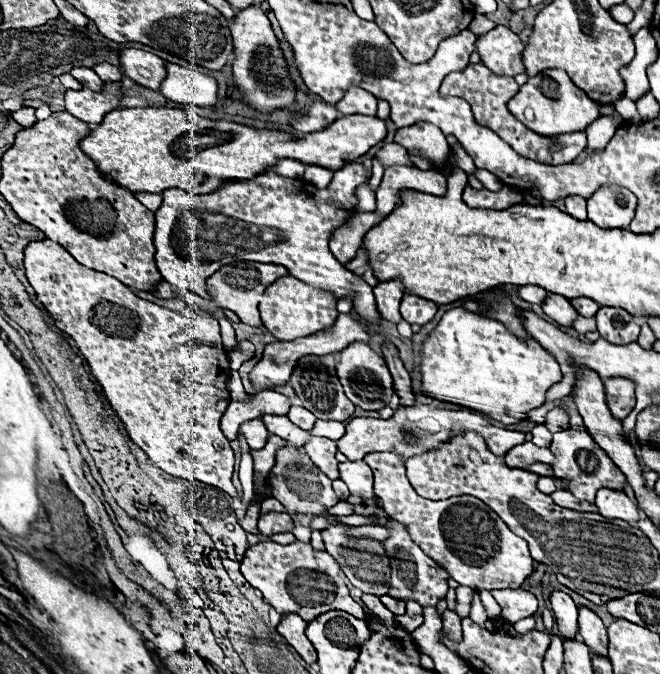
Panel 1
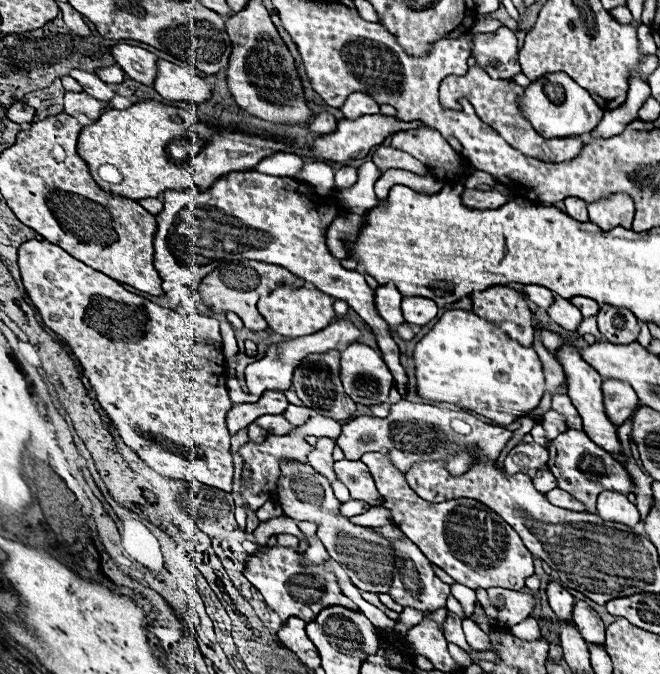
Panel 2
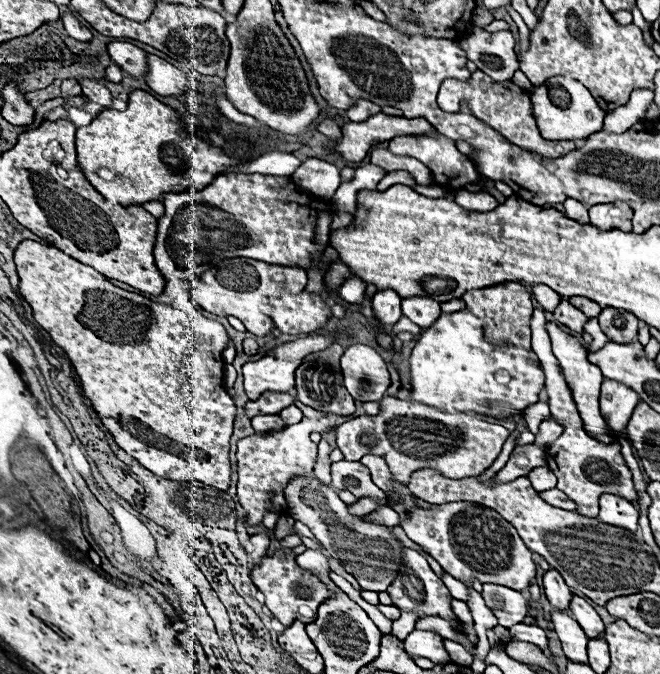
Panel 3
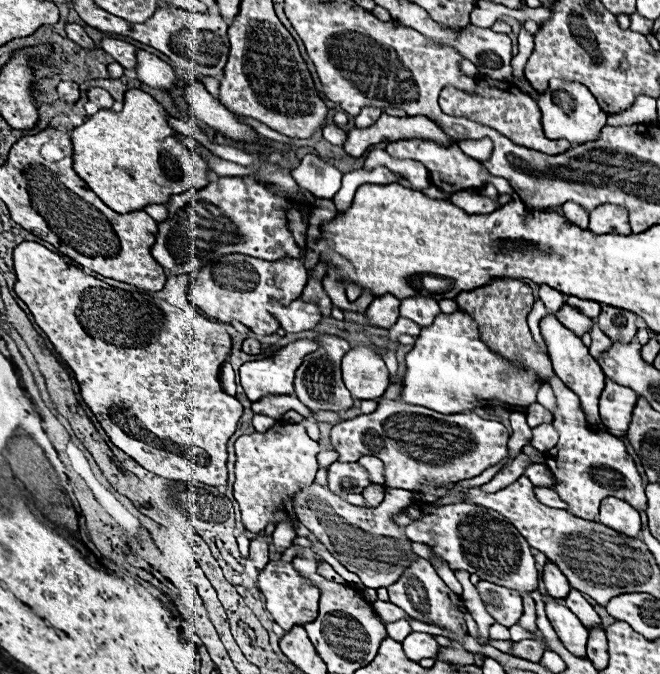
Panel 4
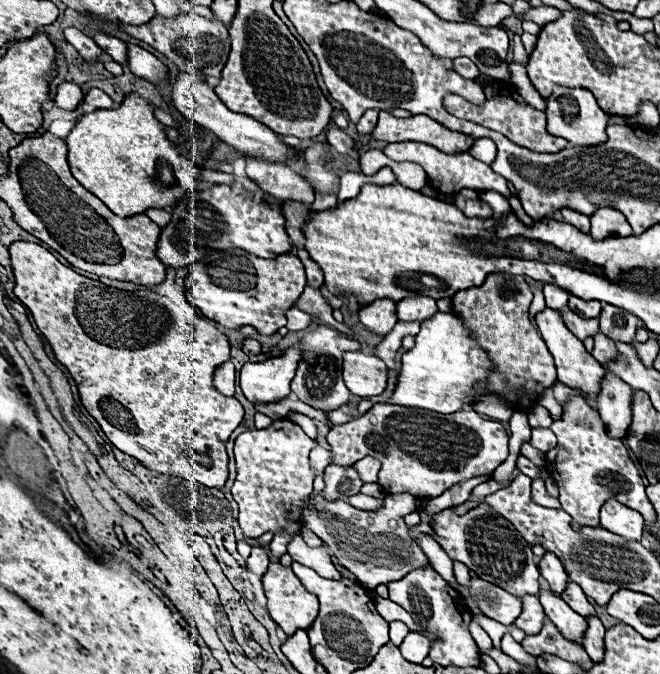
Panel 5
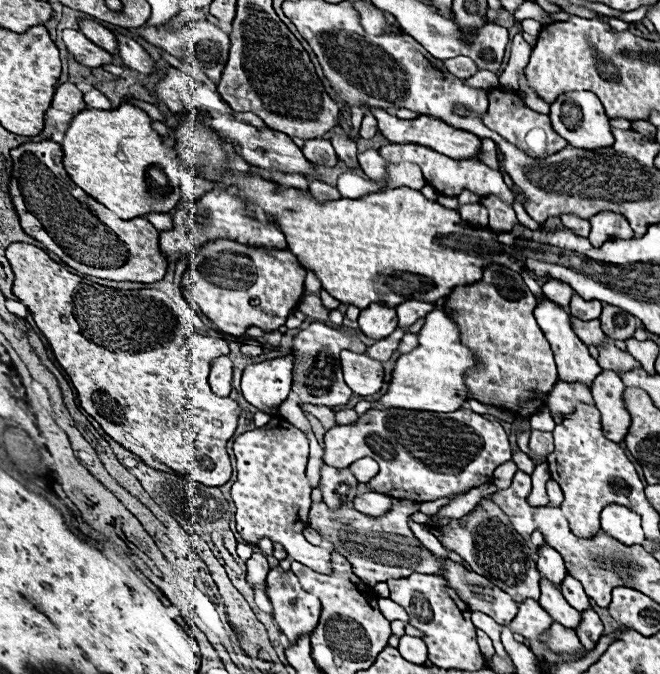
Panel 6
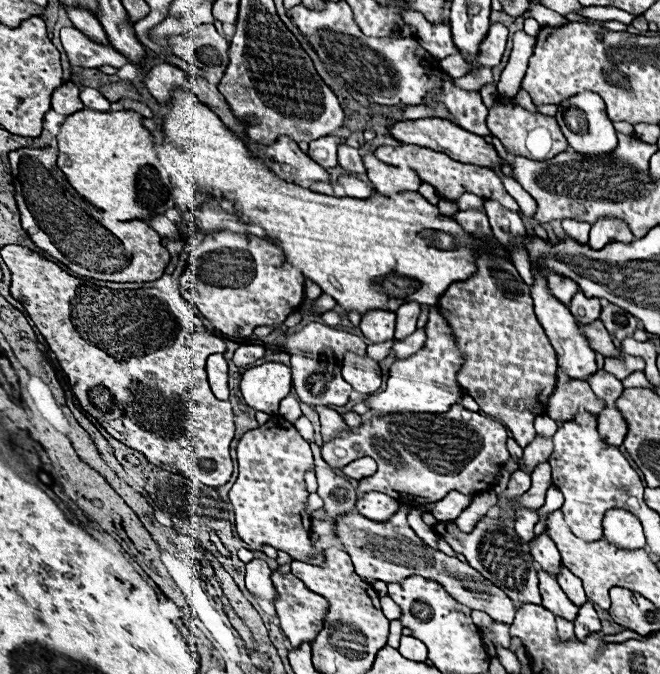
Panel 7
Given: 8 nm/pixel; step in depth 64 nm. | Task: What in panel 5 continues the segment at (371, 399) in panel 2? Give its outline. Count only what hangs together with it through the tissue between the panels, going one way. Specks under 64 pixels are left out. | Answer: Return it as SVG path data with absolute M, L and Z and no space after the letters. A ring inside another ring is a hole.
M362 350L344 352L344 382L354 396L378 396L386 388L386 364Z

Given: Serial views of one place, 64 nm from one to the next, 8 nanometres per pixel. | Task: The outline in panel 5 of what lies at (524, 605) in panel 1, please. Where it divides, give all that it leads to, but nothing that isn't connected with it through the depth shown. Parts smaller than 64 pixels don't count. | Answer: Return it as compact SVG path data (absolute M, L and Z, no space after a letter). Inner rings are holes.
M470 578L468 586L458 584L458 592L466 600L474 600L488 618L504 626L510 626L512 620L520 616L520 598L504 592L496 584L490 584L482 578Z

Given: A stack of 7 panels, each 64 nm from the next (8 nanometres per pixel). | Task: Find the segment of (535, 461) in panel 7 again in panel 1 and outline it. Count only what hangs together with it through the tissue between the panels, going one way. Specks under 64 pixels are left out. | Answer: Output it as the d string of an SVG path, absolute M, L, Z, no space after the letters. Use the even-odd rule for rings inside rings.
M552 408L546 414L546 422L544 426L554 434L554 432L562 432L568 428L568 414L562 408Z

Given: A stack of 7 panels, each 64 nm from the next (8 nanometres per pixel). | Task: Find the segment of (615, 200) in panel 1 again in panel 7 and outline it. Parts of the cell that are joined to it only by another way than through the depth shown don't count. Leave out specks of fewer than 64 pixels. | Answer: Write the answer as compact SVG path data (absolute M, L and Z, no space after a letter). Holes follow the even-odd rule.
M600 218L600 220L596 220L592 224L588 246L592 250L602 250L606 244L612 244L612 242L630 244L632 240L634 240L634 236L632 236L632 232L628 230L628 226L622 220Z

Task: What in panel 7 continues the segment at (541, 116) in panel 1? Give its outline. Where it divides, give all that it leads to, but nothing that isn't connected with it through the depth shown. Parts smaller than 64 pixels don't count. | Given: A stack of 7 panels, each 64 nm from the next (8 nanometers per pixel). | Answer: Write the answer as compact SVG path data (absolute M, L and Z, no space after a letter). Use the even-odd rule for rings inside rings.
M584 92L580 96L572 96L572 100L564 100L564 104L558 104L556 120L568 140L568 144L586 156L604 156L612 154L618 146L618 136L612 126L612 122L606 116L606 104L600 96L592 92Z

